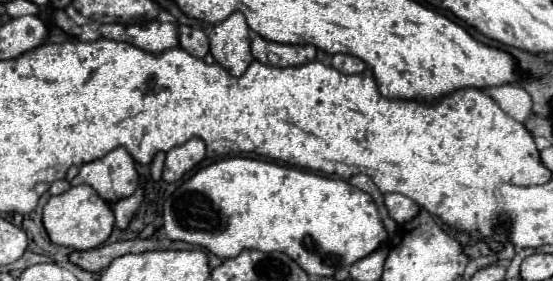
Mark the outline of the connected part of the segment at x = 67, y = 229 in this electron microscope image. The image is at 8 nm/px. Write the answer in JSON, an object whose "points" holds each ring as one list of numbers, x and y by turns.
{"points":[[77,185,77,187,71,187,69,191,65,191,57,197,51,197,45,203,43,225,49,233,49,239,55,245,87,251,87,249,95,249,95,247,103,245,109,239,109,235,115,227,115,217,113,217,109,203,105,199,101,199,93,187]]}

